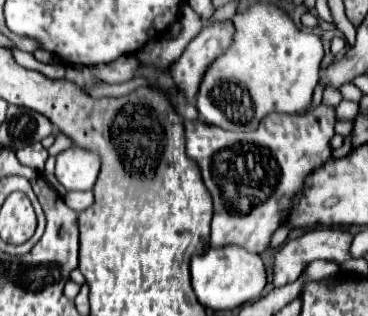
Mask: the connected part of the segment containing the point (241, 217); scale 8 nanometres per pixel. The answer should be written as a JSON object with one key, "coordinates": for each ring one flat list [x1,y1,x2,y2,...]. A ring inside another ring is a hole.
{"coordinates":[[318,106,312,114,268,114,256,130,230,132,224,128,208,126,200,120,184,120,186,154,198,164,202,180,214,202,210,246,240,244,254,254,264,254,276,228,290,216,294,204,304,192,306,178,330,158,330,138,334,136,334,108]]}

